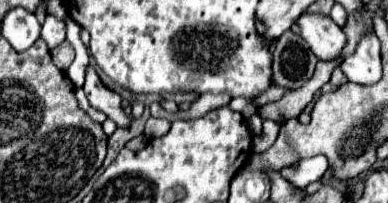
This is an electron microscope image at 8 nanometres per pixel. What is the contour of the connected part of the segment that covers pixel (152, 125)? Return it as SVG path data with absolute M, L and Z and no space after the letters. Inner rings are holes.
M149 117L147 123L145 123L145 137L147 137L147 139L151 139L151 137L161 137L163 133L167 133L169 127L171 127L171 121Z

